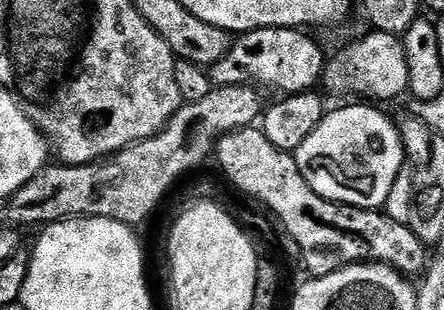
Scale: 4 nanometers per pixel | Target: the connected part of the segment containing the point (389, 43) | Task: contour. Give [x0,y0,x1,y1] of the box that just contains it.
[324,32,410,102]

